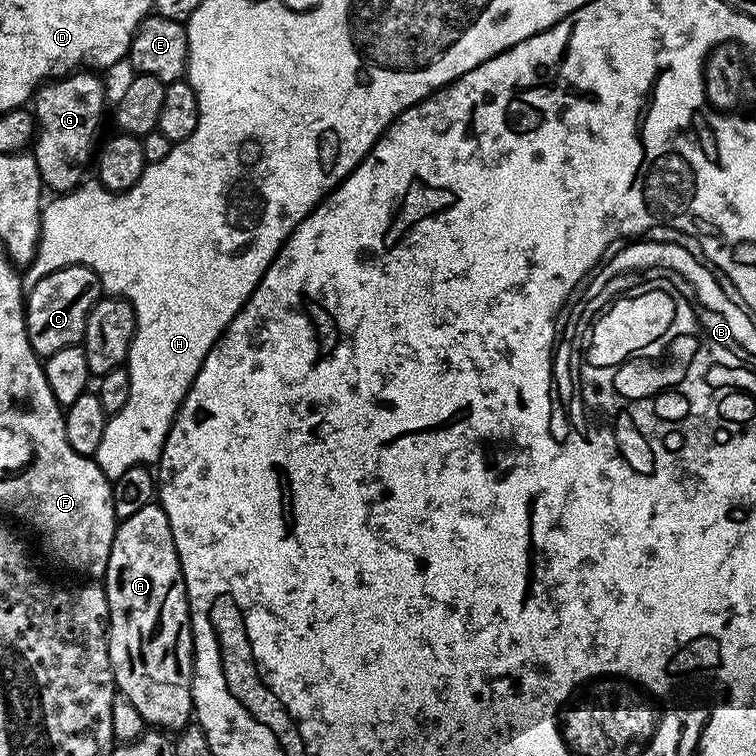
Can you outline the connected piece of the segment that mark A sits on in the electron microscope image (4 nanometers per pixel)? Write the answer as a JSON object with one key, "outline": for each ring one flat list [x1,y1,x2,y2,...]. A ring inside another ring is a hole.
{"outline":[[153,502,142,506,142,510,137,510,130,514,130,518,119,521,116,525,116,537,110,550,108,565,102,577,104,593,108,599,108,653,110,654,110,666,116,679,116,687,119,695,124,696,132,703,132,708,145,720,145,725,159,726,161,729,179,730,187,728,194,716,192,706,192,617,188,615,188,590,184,587,184,575,180,569,180,559,174,546,174,534,170,530,168,515,159,503]]}

